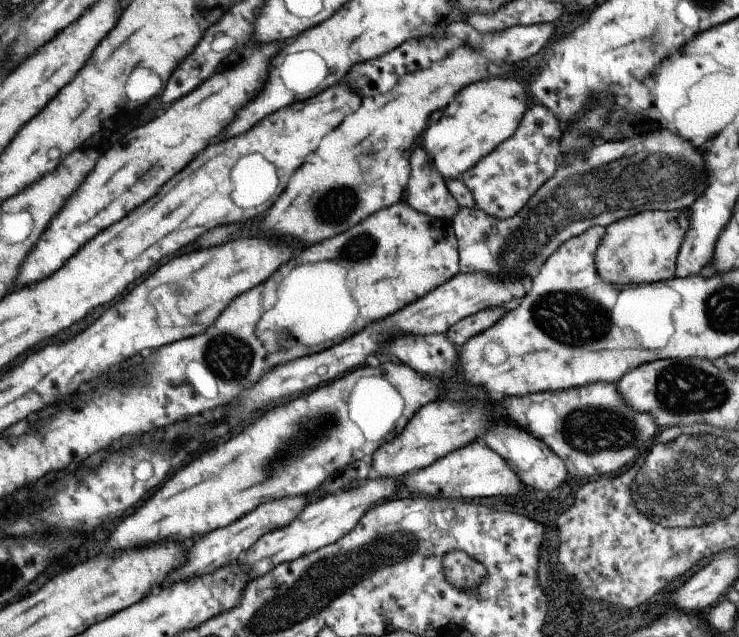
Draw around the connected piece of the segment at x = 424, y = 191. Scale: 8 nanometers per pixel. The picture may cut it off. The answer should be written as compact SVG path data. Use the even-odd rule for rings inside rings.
M420 145L413 147L409 166L410 175L403 191L403 201L431 218L444 221L453 218L459 207Z

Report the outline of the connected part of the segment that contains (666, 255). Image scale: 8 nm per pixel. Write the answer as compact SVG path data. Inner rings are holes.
M685 209L643 211L612 222L595 251L595 270L601 280L615 285L661 282L674 276L681 240L689 228Z

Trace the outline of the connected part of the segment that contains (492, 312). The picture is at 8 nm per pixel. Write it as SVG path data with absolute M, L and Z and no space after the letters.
M485 308L485 310L477 312L477 314L462 318L455 322L453 326L447 328L445 338L459 347L463 342L469 340L471 336L475 336L479 332L487 330L491 324L495 324L503 316L503 312L506 311L507 309L504 308Z

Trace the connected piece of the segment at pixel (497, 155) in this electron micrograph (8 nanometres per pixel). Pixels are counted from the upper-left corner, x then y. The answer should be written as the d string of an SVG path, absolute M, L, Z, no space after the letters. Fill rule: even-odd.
M532 103L524 112L513 136L508 136L489 154L478 160L459 179L471 192L475 207L491 218L511 218L547 182L558 167L560 128L553 112Z

